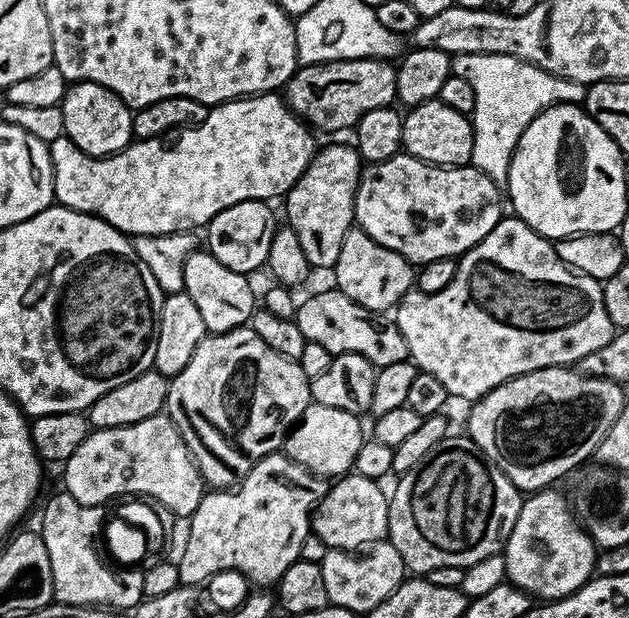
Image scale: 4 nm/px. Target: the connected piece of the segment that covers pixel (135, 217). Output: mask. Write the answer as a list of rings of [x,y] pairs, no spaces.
[[[276,93],[245,95],[242,99],[217,103],[206,118],[183,128],[176,137],[173,143],[164,143],[168,141],[163,138],[136,139],[113,155],[87,155],[70,142],[67,135],[58,137],[48,149],[52,158],[55,202],[98,217],[129,237],[179,231],[192,233],[197,230],[195,227],[207,228],[215,215],[222,213],[222,209],[230,209],[230,205],[238,205],[238,201],[276,201],[287,196],[318,150],[313,128],[295,115]]]

